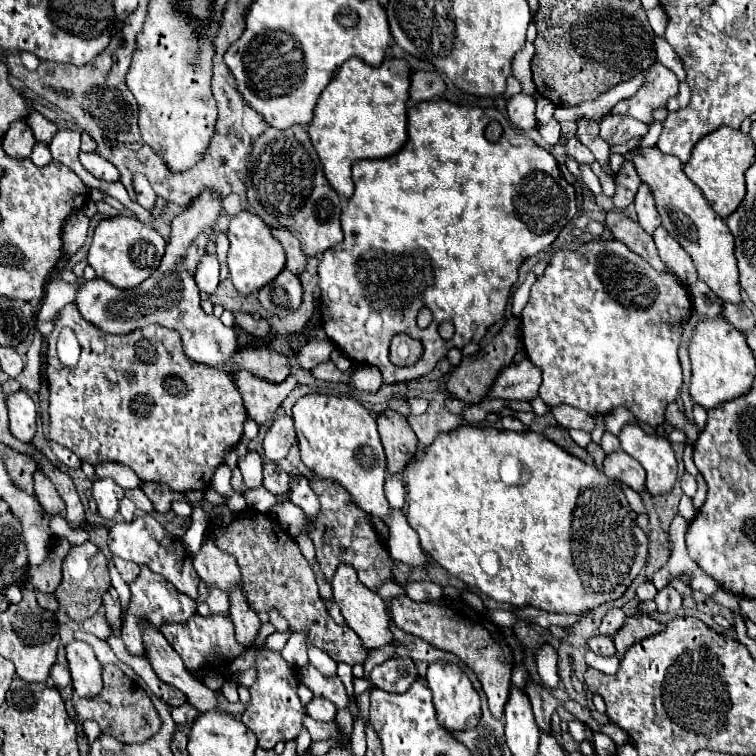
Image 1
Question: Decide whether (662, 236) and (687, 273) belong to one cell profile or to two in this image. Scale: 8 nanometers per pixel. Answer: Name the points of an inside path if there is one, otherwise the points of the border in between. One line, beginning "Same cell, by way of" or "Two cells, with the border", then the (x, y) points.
Same cell, by way of (675, 256)

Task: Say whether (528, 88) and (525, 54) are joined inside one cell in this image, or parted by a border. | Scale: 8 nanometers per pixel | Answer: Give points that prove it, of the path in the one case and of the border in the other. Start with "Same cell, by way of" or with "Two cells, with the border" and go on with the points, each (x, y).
Same cell, by way of (522, 71)

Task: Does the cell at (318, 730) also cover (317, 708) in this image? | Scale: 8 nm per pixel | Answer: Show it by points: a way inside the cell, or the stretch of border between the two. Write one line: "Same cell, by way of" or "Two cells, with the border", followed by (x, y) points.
Two cells, with the border (306, 715), (309, 715), (311, 716), (311, 718), (314, 718), (318, 721), (335, 721)

